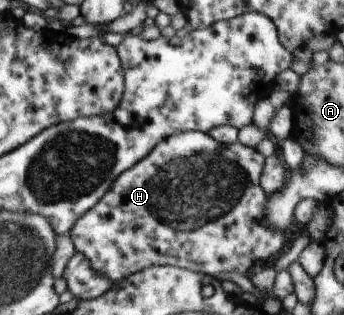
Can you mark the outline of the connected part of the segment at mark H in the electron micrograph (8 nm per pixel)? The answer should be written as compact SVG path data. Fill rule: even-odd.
M186 131L169 136L168 139L162 140L157 146L145 156L136 166L129 168L124 174L120 175L113 186L106 192L104 198L90 208L84 216L77 220L76 226L69 232L72 236L72 242L76 251L84 254L90 264L100 276L110 278L112 283L118 283L120 280L124 282L129 276L137 272L144 271L145 268L170 265L180 267L194 272L204 273L210 276L216 276L222 272L238 272L244 276L250 277L254 270L258 268L257 262L267 262L268 258L280 252L282 248L282 238L284 232L282 230L274 230L270 228L269 220L267 219L267 202L269 200L265 189L258 186L258 178L260 174L264 174L264 156L258 150L252 150L249 146L241 142L230 144L222 144L220 141L214 140L209 133L200 131Z

